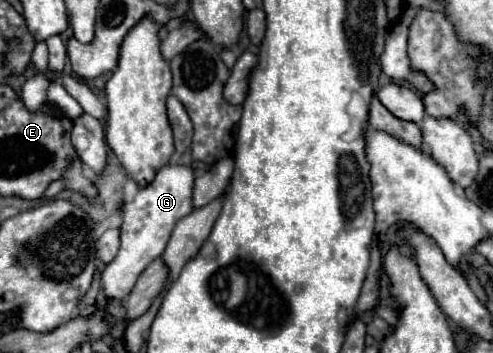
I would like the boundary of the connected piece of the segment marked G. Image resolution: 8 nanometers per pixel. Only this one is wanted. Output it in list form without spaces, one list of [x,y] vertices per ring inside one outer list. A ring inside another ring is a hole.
[[[165,166],[157,172],[155,180],[137,192],[137,196],[125,204],[123,208],[123,224],[121,224],[121,246],[117,256],[105,266],[101,272],[103,290],[107,296],[105,312],[115,320],[125,320],[125,296],[133,290],[139,274],[163,254],[167,240],[175,228],[175,224],[193,210],[191,190],[193,190],[195,174],[187,166]]]

